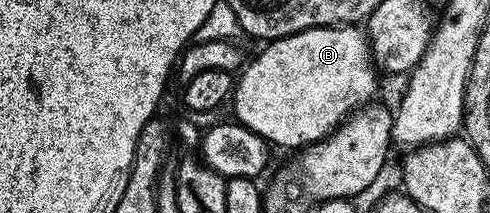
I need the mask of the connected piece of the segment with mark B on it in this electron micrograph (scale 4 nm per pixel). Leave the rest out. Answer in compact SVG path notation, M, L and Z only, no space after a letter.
M358 26L305 29L284 39L270 40L264 47L267 48L252 63L250 60L242 68L233 92L233 104L234 118L266 139L268 144L302 149L319 143L347 118L352 109L368 106L374 100L371 98L375 95L377 67L371 58L370 42Z

